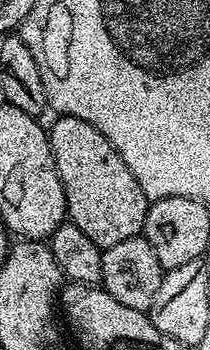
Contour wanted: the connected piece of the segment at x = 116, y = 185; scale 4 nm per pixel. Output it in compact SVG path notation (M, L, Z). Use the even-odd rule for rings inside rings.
M59 115L54 125L49 125L50 153L54 155L54 165L60 174L60 182L66 195L66 215L69 223L80 226L80 231L100 249L116 246L116 242L124 242L124 238L143 235L146 227L146 209L148 201L144 190L140 190L140 182L128 170L124 158L116 154L112 142L96 130L96 126L88 126L75 116Z

